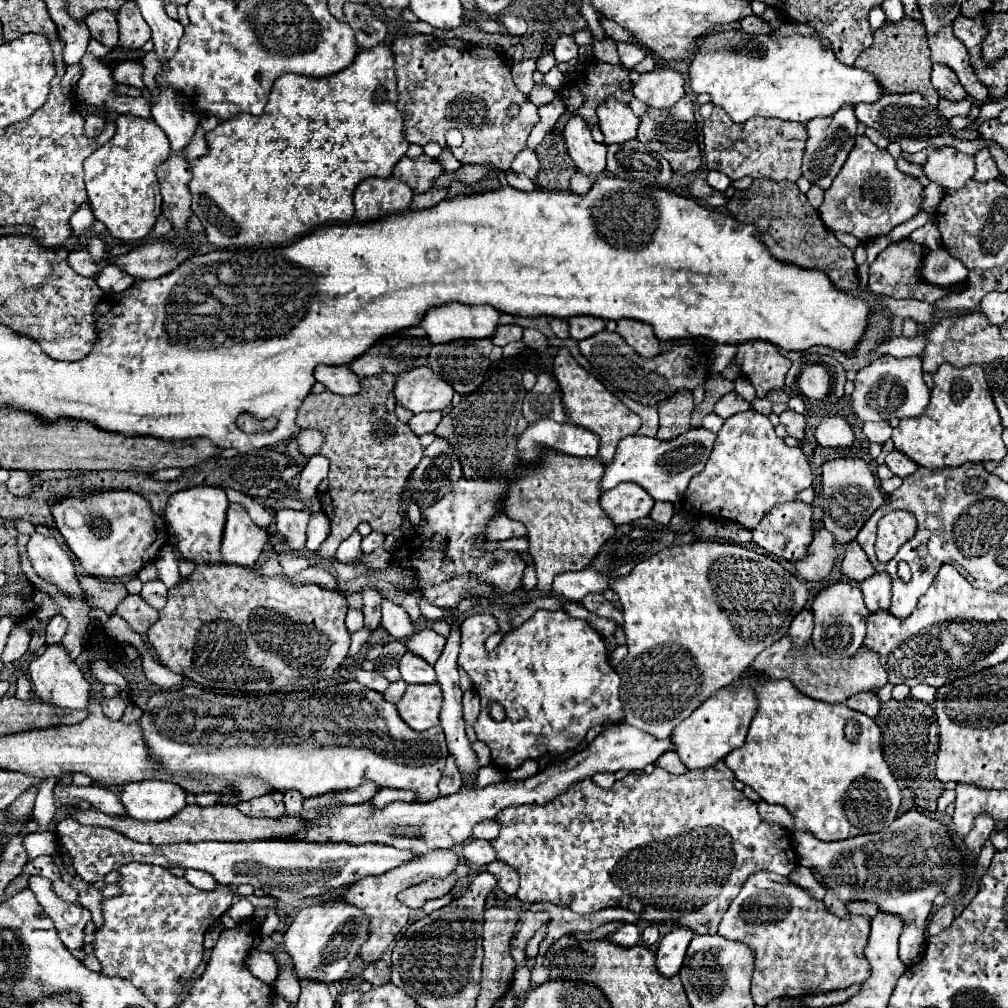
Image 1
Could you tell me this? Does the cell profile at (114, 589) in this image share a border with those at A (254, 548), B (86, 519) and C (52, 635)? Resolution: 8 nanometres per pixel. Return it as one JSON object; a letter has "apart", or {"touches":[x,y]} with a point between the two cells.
{"A":"apart","B":{"touches":[103,579]},"C":"apart"}

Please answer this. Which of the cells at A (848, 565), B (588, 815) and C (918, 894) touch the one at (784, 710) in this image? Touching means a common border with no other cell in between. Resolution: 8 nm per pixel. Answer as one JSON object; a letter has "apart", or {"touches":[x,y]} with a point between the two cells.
{"A":"apart","B":{"touches":[729,768]},"C":{"touches":[844,838]}}

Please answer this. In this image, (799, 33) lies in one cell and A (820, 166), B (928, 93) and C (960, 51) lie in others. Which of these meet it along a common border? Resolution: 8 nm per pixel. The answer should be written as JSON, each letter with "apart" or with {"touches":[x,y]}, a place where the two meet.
{"A":{"touches":[830,114]},"B":{"touches":[871,76]},"C":"apart"}

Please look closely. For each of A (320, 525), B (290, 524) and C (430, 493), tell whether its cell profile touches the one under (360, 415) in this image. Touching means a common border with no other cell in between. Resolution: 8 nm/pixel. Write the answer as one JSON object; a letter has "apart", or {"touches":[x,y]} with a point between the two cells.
{"A":{"touches":[326,538]},"B":{"touches":[320,503]},"C":{"touches":[404,482]}}

